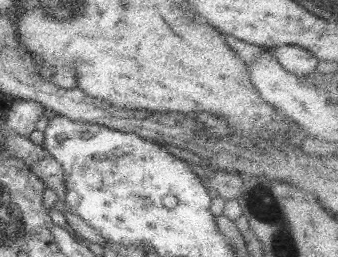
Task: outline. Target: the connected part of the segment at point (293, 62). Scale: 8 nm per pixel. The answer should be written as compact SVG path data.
M285 45L271 49L271 51L273 52L273 58L277 59L289 73L297 77L309 75L317 71L320 59L306 49Z

